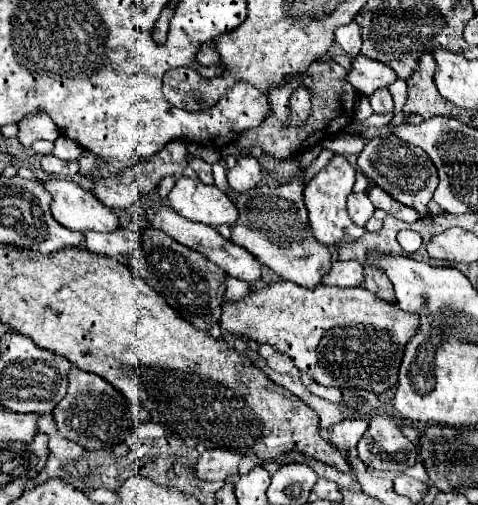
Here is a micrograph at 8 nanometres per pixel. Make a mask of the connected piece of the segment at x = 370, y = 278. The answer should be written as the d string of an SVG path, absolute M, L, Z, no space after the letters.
M364 264L364 288L366 290L370 290L370 292L374 292L378 298L382 298L382 300L386 300L386 302L392 302L392 300L396 300L394 298L394 288L392 288L392 284L390 284L390 280L386 278L386 274L382 274L382 272L378 272L376 268L372 268L372 266L366 266Z

